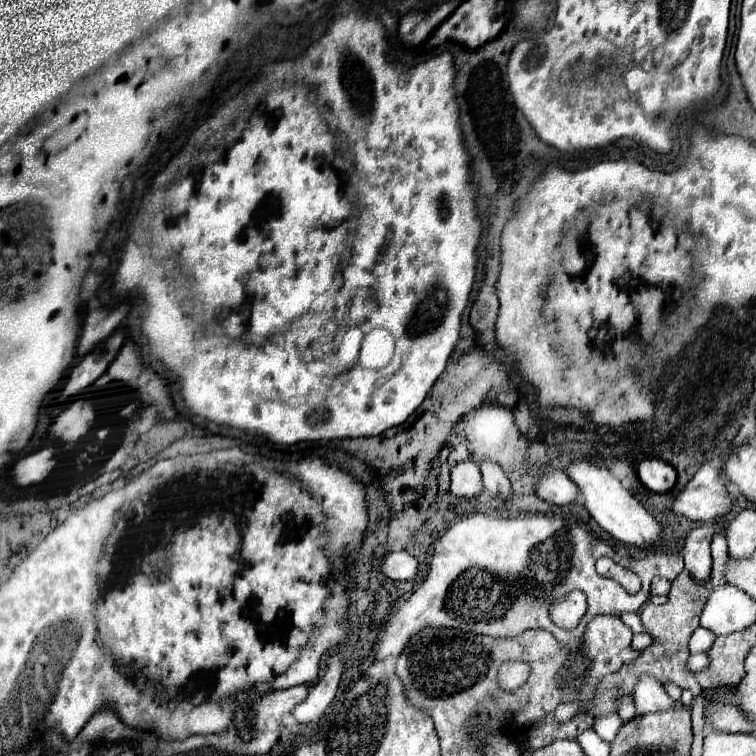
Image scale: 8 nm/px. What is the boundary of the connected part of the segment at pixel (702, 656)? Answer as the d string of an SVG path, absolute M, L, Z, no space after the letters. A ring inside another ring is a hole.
M697 653L689 657L689 669L691 671L703 671L709 665L709 655L707 653Z

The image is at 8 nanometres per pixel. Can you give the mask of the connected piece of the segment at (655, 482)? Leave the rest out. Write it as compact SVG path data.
M641 459L641 461L637 461L635 471L637 471L641 483L655 493L669 491L677 481L675 469L669 463L663 463L659 459Z

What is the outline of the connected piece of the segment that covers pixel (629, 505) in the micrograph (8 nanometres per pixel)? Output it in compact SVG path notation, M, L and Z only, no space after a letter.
M573 461L571 465L565 467L565 473L579 487L579 493L583 495L583 505L587 507L589 515L617 541L637 547L647 547L653 541L657 541L661 533L661 525L647 513L647 509L627 489L621 487L619 479L615 479L603 465L595 465L591 461Z

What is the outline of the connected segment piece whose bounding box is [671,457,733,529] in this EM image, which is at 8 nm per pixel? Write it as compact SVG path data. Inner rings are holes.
M723 457L719 461L705 463L671 501L671 511L713 529L717 519L731 511L733 503L727 493L725 479L721 477L721 463Z

